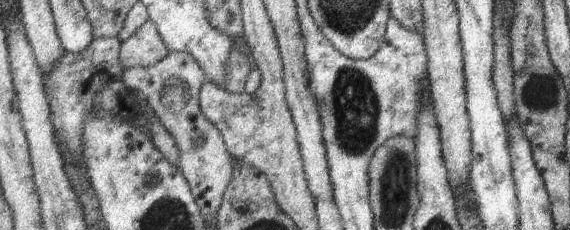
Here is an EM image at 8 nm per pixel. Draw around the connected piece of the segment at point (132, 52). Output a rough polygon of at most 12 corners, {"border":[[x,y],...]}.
{"border":[[151,19],[120,42],[119,65],[153,67],[170,52]]}

